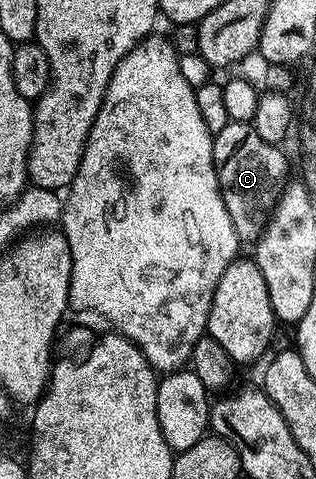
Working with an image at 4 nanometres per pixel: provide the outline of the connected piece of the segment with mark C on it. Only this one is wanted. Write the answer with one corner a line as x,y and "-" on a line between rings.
244,124
244,140
236,140
236,148
228,144
228,148
224,148
224,152
228,152
224,160
220,160
220,152
212,152
222,202
236,237
241,242
256,242
260,239
273,216
276,204
290,184
288,160
280,150
275,144
267,144
252,124

